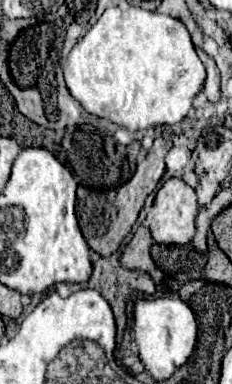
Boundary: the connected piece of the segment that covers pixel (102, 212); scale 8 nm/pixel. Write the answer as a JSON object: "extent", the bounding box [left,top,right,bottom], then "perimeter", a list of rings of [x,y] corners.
{"extent":[76,137,172,257],"perimeter":[[[156,137],[152,149],[148,155],[137,163],[136,171],[132,179],[118,188],[110,190],[95,190],[79,186],[76,192],[76,216],[80,229],[84,233],[86,243],[92,251],[96,251],[102,257],[110,257],[116,253],[120,241],[131,231],[138,219],[138,213],[144,205],[146,197],[154,192],[158,181],[164,175],[164,157],[170,151],[172,141],[168,137]]]}

